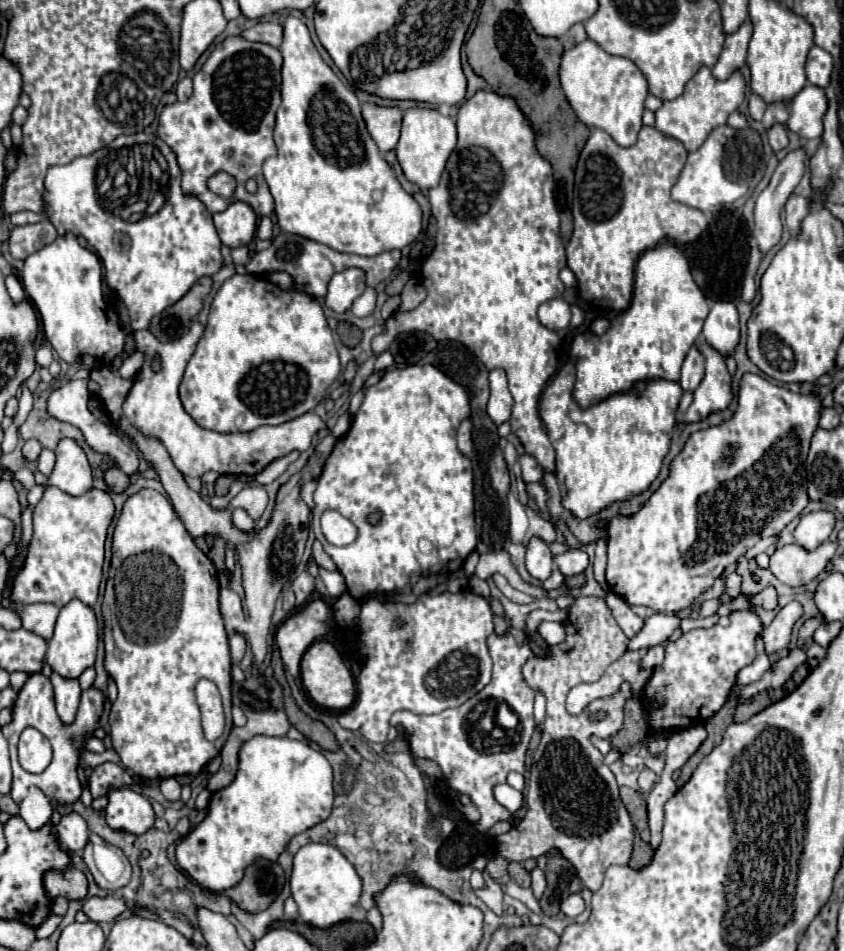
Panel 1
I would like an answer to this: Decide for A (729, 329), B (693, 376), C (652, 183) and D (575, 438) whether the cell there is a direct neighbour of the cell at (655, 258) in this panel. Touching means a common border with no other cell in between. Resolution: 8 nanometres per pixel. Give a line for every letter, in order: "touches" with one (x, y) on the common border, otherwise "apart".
A: touches (704, 320)
B: touches (683, 361)
C: touches (636, 264)
D: touches (611, 393)

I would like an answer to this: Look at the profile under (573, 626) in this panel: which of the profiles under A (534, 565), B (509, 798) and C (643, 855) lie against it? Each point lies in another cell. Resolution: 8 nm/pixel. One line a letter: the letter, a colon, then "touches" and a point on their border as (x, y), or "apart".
A: apart
B: touches (523, 800)
C: touches (632, 850)

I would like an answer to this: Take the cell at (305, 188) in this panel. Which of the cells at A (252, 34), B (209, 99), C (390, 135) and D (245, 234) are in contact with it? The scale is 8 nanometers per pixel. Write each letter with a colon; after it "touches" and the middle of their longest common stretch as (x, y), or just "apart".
A: touches (282, 35)
B: touches (273, 132)
C: touches (368, 131)
D: apart

